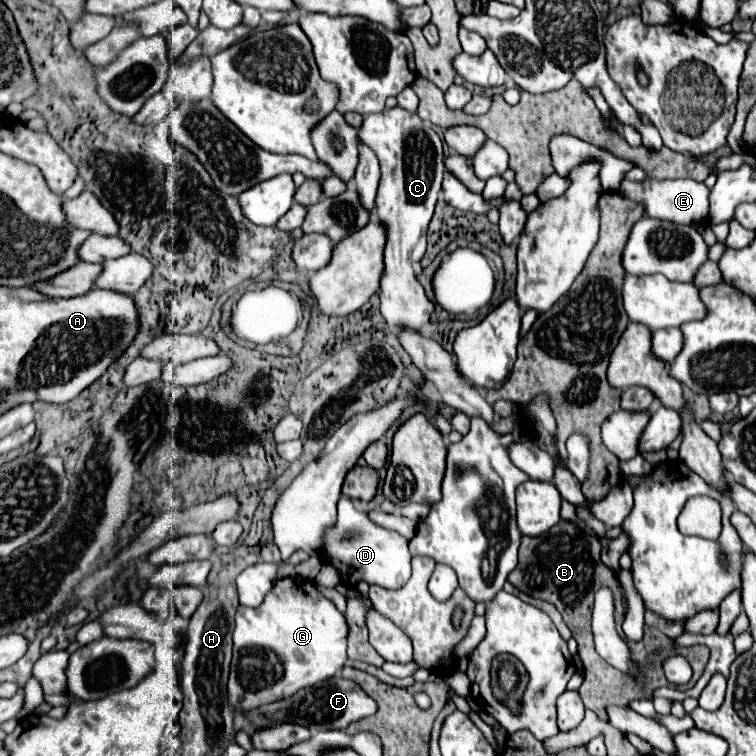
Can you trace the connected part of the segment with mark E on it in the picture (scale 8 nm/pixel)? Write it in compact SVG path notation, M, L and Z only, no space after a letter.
M646 180L646 182L628 182L620 186L620 192L636 202L642 202L646 206L646 216L658 218L658 220L668 220L674 224L694 224L702 222L708 216L708 194L710 190L706 188L704 182L696 180Z

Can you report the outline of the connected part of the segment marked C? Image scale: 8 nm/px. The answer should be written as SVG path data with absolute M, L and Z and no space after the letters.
M400 106L386 108L378 114L368 114L358 136L376 152L382 168L376 214L388 228L388 244L384 250L386 270L380 282L380 312L392 330L420 332L420 328L430 322L434 302L426 298L424 288L414 276L412 264L422 260L426 252L428 222L434 214L434 204L446 172L442 142L434 130L424 128L418 114Z

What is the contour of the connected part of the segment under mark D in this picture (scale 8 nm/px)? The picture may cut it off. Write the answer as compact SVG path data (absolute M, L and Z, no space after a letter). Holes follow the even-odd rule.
M348 498L338 502L338 520L324 536L324 558L334 564L342 578L342 568L348 568L348 582L356 584L364 580L368 584L378 584L384 588L402 588L410 576L410 552L408 540L398 532L376 526L368 520L364 510L352 506ZM344 514L350 514L344 522Z

